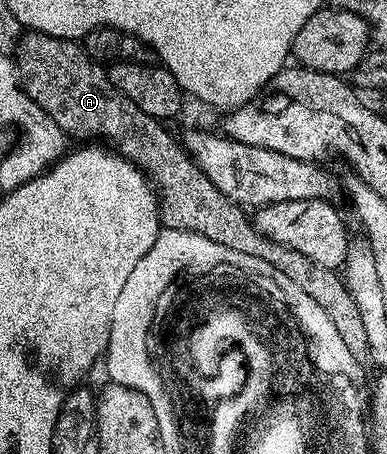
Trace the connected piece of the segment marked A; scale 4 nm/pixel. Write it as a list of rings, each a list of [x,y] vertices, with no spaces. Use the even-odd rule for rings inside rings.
[[[42,30],[28,31],[17,45],[17,71],[19,84],[25,90],[25,94],[29,94],[29,98],[33,98],[33,102],[37,102],[37,106],[41,106],[41,110],[45,110],[45,114],[49,114],[49,118],[53,118],[53,122],[57,122],[57,126],[61,126],[61,130],[67,133],[68,137],[75,139],[76,136],[79,139],[76,141],[79,142],[102,142],[118,156],[124,156],[150,180],[159,202],[159,222],[163,228],[196,232],[209,238],[210,242],[219,243],[222,248],[247,252],[253,258],[263,256],[264,260],[276,266],[276,273],[280,277],[291,277],[291,280],[294,280],[291,287],[297,293],[301,296],[312,295],[319,300],[322,315],[329,317],[339,337],[359,364],[363,366],[370,361],[371,351],[365,322],[362,321],[356,300],[353,299],[340,273],[320,266],[318,262],[313,262],[313,258],[305,258],[305,254],[300,254],[298,250],[293,250],[290,246],[281,246],[281,242],[273,242],[271,238],[265,238],[256,230],[248,213],[240,205],[225,198],[225,194],[221,194],[221,190],[217,190],[217,186],[209,182],[207,175],[201,171],[184,147],[180,143],[178,145],[174,138],[163,129],[166,128],[164,121],[154,120],[149,114],[145,114],[145,110],[141,110],[141,106],[133,106],[129,98],[125,98],[115,89],[113,82],[109,82],[107,77],[107,68],[93,58],[89,58],[82,43],[71,38],[47,36]]]

